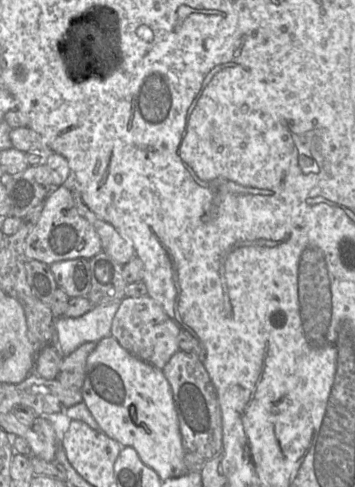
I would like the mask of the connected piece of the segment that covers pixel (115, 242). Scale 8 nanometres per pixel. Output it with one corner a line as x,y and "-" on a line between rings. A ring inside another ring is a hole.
71,189
75,206
81,216
86,218
97,231
102,251
121,265
125,265
135,256
132,243
120,234
110,223
99,219
83,202
78,189

